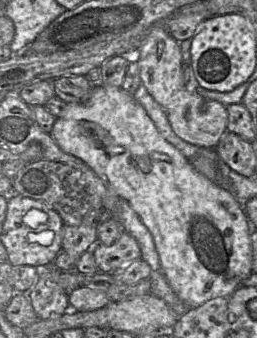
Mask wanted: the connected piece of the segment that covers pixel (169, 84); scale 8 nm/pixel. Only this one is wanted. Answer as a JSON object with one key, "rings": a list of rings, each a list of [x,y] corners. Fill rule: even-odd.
{"rings":[[[164,24],[151,27],[135,53],[141,82],[167,114],[170,125],[181,139],[198,147],[215,149],[227,132],[227,107],[189,91],[183,83],[180,42],[174,39]]]}

